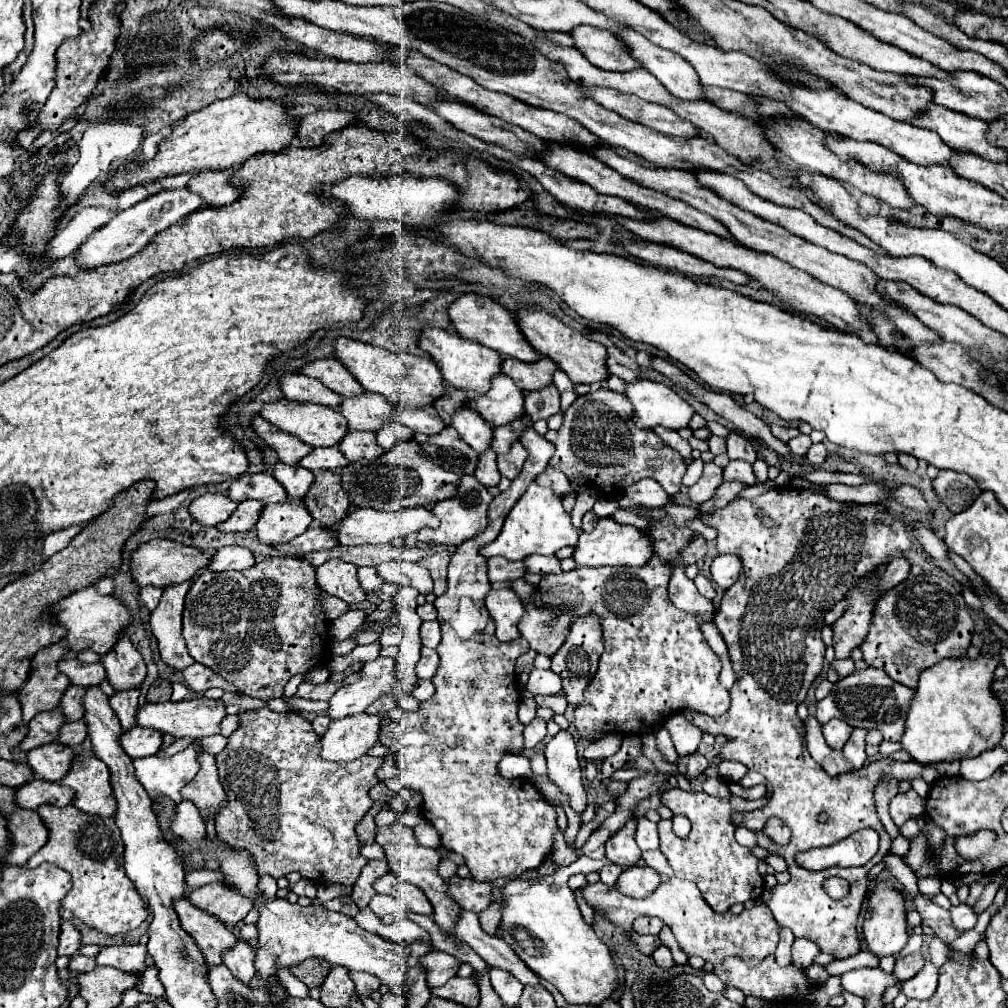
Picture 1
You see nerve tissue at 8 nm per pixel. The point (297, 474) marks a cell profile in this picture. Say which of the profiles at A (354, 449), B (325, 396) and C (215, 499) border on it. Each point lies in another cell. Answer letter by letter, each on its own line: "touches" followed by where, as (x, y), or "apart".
A: apart
B: apart
C: apart

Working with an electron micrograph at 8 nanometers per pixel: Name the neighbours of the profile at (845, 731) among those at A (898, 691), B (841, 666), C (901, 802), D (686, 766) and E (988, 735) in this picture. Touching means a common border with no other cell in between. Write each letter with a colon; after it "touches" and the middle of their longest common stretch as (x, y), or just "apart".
A: touches (840, 720)
B: apart
C: apart
D: apart
E: apart

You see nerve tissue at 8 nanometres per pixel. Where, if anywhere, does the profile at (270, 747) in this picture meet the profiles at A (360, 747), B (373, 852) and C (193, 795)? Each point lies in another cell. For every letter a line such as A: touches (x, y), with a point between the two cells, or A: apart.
A: touches (334, 760)
B: touches (361, 854)
C: touches (222, 787)

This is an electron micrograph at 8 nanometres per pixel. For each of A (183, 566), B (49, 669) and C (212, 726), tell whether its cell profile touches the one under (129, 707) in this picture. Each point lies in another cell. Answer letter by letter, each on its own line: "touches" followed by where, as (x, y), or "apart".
A: apart
B: apart
C: touches (136, 714)

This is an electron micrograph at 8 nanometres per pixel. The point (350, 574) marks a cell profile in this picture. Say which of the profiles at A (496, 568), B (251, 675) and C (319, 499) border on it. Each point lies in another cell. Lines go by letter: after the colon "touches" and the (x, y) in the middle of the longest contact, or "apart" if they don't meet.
A: apart
B: touches (316, 580)
C: apart

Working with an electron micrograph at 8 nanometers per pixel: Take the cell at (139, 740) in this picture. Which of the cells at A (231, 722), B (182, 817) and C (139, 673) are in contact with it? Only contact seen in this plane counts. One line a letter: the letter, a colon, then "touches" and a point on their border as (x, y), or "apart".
A: apart
B: apart
C: apart

